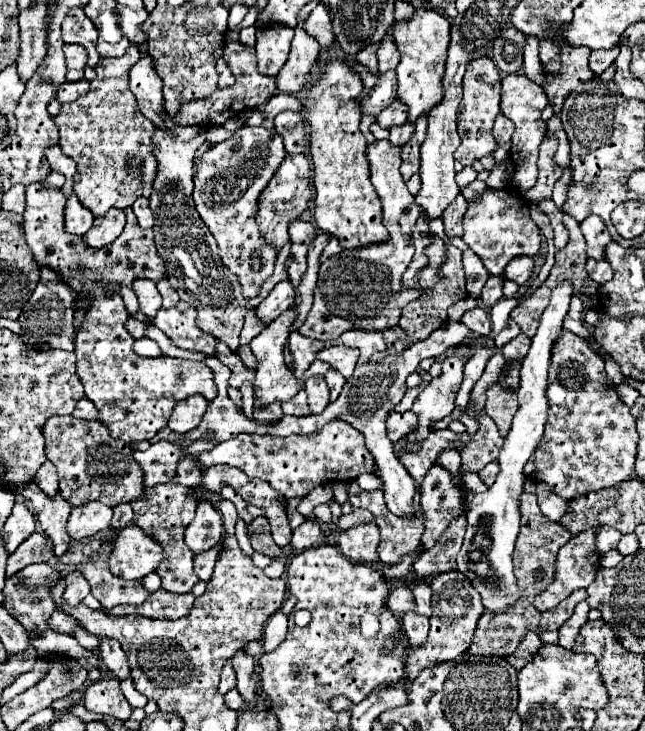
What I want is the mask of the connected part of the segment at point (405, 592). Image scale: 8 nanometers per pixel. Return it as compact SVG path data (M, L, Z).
M406 585L392 589L388 599L386 599L386 605L396 617L400 617L400 615L404 615L404 613L408 613L408 611L412 611L416 607L412 591Z

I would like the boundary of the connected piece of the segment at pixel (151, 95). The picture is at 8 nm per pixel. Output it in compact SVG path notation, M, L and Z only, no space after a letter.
M142 53L142 59L130 69L130 91L134 93L140 111L154 123L162 125L160 109L164 107L162 97L162 79L152 67L152 59L148 53Z

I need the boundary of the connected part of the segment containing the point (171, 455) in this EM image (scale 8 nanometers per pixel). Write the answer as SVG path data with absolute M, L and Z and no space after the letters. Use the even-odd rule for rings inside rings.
M158 441L146 451L134 451L134 459L144 469L144 483L154 487L158 483L168 483L176 475L176 465L182 459L182 449L170 441Z

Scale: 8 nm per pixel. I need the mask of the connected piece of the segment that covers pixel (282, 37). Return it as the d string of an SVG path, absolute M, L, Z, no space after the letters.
M264 27L264 31L256 31L256 57L258 57L258 71L264 75L278 75L280 69L288 61L290 41L294 29L290 27Z

